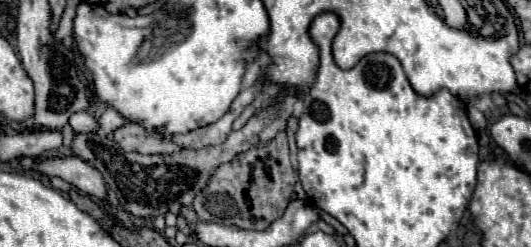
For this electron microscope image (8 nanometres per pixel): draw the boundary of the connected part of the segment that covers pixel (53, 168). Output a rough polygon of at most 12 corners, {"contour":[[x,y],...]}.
{"contour":[[21,157],[91,197],[107,197],[101,173],[79,157]]}

